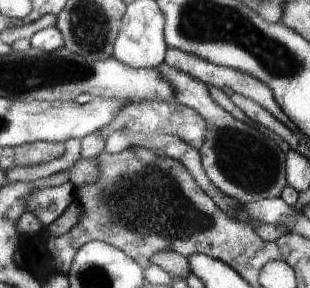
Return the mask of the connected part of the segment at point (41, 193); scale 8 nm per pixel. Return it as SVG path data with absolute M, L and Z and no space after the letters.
M71 181L57 187L35 191L26 201L26 211L33 212L48 226L76 200L76 186Z

